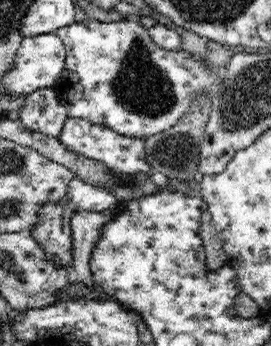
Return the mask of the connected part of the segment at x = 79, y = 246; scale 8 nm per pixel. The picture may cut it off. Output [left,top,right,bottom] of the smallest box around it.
[70,210,117,285]

